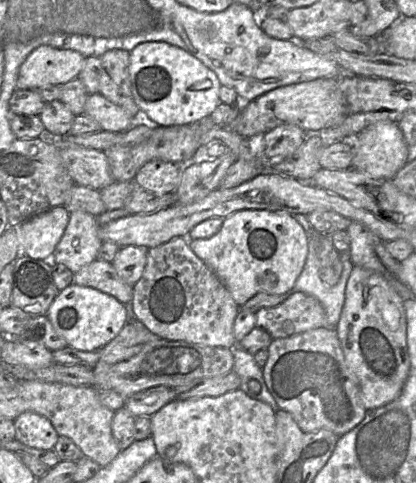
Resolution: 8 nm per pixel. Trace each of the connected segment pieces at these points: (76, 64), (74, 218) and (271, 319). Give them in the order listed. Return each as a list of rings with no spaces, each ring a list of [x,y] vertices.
[[[39,46],[22,63],[17,88],[40,89],[78,78],[85,57],[77,51]]]
[[[81,210],[72,211],[50,261],[63,264],[76,273],[97,259],[102,243],[97,217]]]
[[[292,291],[280,305],[256,312],[256,326],[268,332],[272,339],[288,338],[317,328],[330,328],[326,312],[315,297]]]

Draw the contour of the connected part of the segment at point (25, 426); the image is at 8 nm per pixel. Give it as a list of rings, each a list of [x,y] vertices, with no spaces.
[[[23,412],[15,420],[15,439],[24,445],[42,449],[54,449],[59,435],[46,417],[36,412]]]

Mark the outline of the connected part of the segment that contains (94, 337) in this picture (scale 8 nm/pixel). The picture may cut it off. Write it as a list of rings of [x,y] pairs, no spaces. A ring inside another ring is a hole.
[[[75,283],[59,291],[46,316],[68,346],[86,352],[100,350],[131,320],[127,306],[115,297],[93,287]]]

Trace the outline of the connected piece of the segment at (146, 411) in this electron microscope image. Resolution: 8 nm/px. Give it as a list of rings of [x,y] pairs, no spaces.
[[[156,386],[126,398],[124,408],[135,417],[151,417],[175,399],[176,392],[174,389],[166,386]]]

